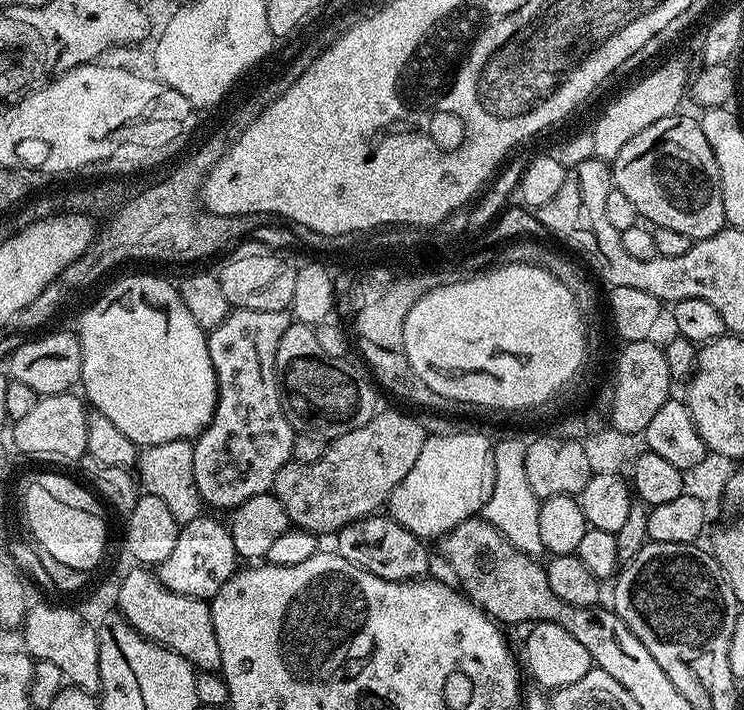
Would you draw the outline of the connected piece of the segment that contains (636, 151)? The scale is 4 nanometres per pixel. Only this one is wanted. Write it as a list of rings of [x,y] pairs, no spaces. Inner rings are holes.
[[[684,115],[667,116],[654,126],[646,126],[642,134],[634,134],[610,167],[614,187],[634,202],[637,213],[649,225],[678,230],[678,234],[686,234],[695,242],[718,234],[726,221],[714,150],[702,134],[699,119]]]

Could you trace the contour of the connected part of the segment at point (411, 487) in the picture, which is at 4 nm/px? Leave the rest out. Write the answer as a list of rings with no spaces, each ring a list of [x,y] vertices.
[[[444,432],[441,436],[429,435],[424,441],[422,451],[418,453],[418,462],[410,466],[410,474],[398,482],[398,486],[388,499],[386,508],[392,519],[398,521],[406,530],[425,542],[442,538],[454,526],[479,517],[486,502],[492,497],[496,463],[494,462],[494,444],[480,432]]]

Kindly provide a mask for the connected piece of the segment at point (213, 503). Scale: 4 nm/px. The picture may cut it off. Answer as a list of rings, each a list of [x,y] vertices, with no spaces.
[[[232,308],[228,317],[214,329],[207,333],[208,349],[210,350],[210,362],[216,371],[216,412],[212,415],[212,420],[206,425],[203,432],[195,437],[193,448],[193,470],[194,483],[198,488],[198,494],[201,495],[203,503],[208,508],[225,508],[231,510],[236,508],[242,502],[254,498],[263,492],[271,492],[274,478],[278,478],[278,470],[292,460],[292,438],[294,430],[284,413],[284,402],[280,391],[280,381],[276,378],[276,355],[278,354],[278,342],[282,342],[282,334],[286,334],[290,316],[287,311],[278,310],[246,310],[245,308]]]

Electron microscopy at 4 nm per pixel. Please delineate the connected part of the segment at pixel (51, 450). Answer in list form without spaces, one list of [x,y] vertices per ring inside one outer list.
[[[71,391],[39,397],[35,406],[11,425],[10,440],[15,451],[17,448],[24,456],[37,456],[40,460],[57,460],[60,464],[83,461],[86,455],[89,409],[85,401],[76,395],[75,391]]]

